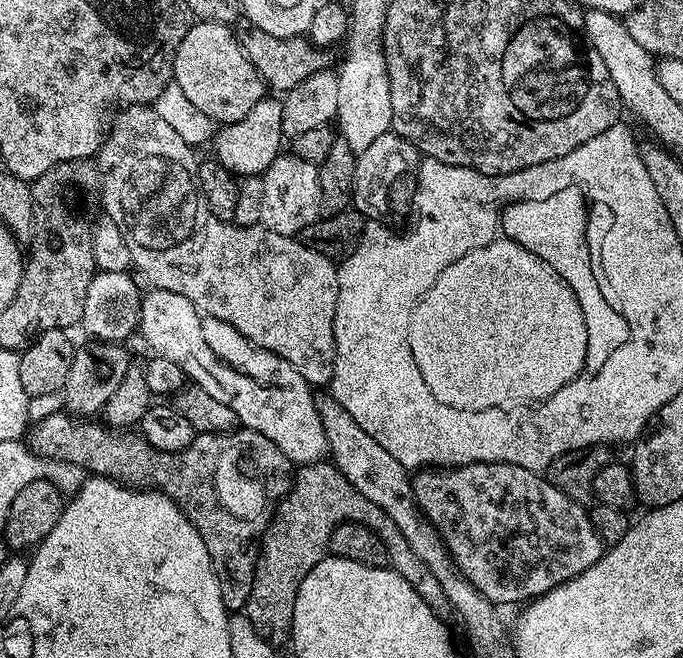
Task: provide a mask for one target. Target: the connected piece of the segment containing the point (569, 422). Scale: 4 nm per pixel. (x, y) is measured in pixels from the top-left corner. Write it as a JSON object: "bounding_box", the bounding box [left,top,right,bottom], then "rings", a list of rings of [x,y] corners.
{"bounding_box":[330,220,625,474],"rings":[[[368,220],[362,230],[362,238],[358,242],[358,246],[344,260],[339,261],[336,269],[336,277],[338,278],[338,306],[334,314],[334,342],[336,343],[336,365],[334,366],[334,374],[332,375],[332,383],[330,385],[330,394],[342,406],[342,410],[347,410],[350,418],[354,418],[354,422],[358,422],[358,426],[362,426],[362,430],[366,430],[366,434],[370,434],[370,438],[374,438],[374,442],[378,442],[378,446],[382,446],[382,450],[387,450],[390,454],[394,454],[394,458],[398,458],[398,462],[409,470],[419,469],[421,466],[455,466],[458,464],[513,464],[514,466],[522,466],[526,470],[540,474],[550,466],[550,462],[554,462],[554,458],[558,458],[567,452],[582,452],[595,449],[595,444],[611,444],[612,446],[620,446],[625,443],[621,436],[616,434],[616,422],[608,424],[604,418],[592,416],[588,404],[592,404],[592,390],[596,390],[596,375],[602,370],[602,366],[588,366],[586,358],[580,360],[579,368],[573,372],[560,386],[556,388],[556,392],[560,392],[556,396],[556,401],[550,402],[546,408],[541,410],[520,410],[520,413],[510,412],[508,406],[500,406],[496,410],[490,412],[480,412],[474,416],[459,415],[456,412],[448,411],[448,408],[441,407],[426,390],[422,378],[420,378],[420,360],[416,357],[416,349],[412,345],[412,328],[410,326],[411,312],[415,306],[426,294],[424,284],[428,284],[428,280],[432,280],[432,272],[436,272],[436,268],[440,268],[440,264],[436,264],[436,260],[428,260],[428,248],[420,248],[420,244],[412,244],[407,239],[404,240],[400,236],[392,236],[392,232],[387,228],[387,223],[378,220]]]}

